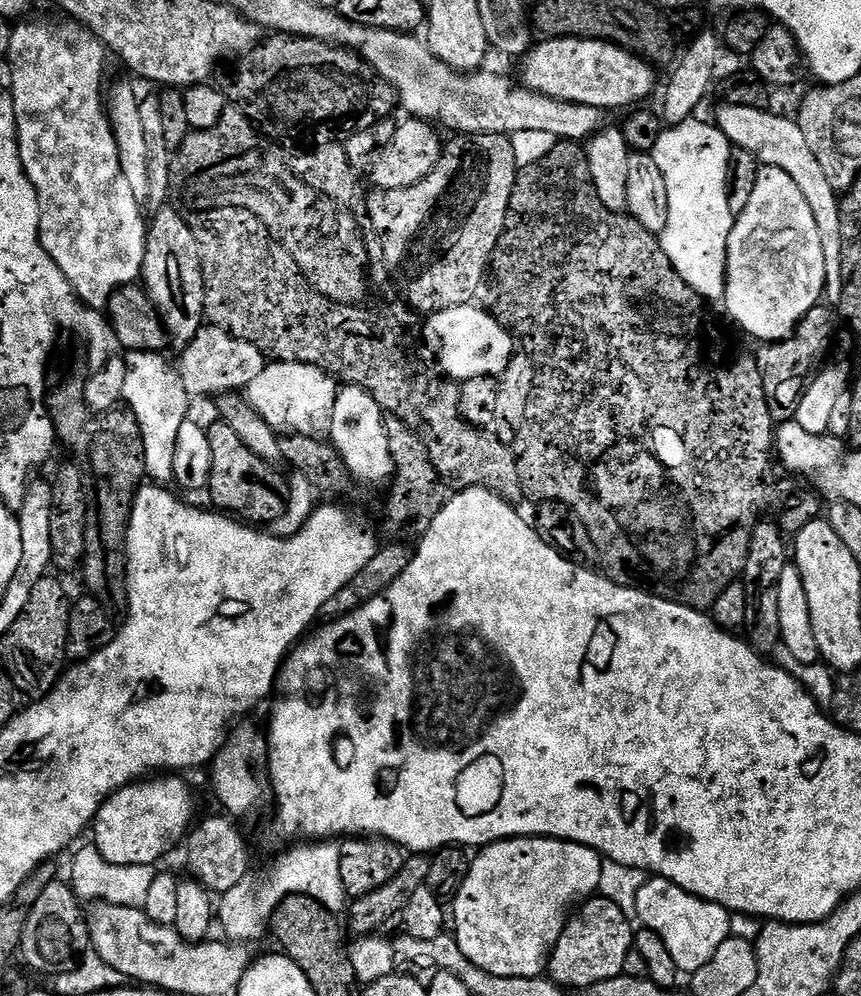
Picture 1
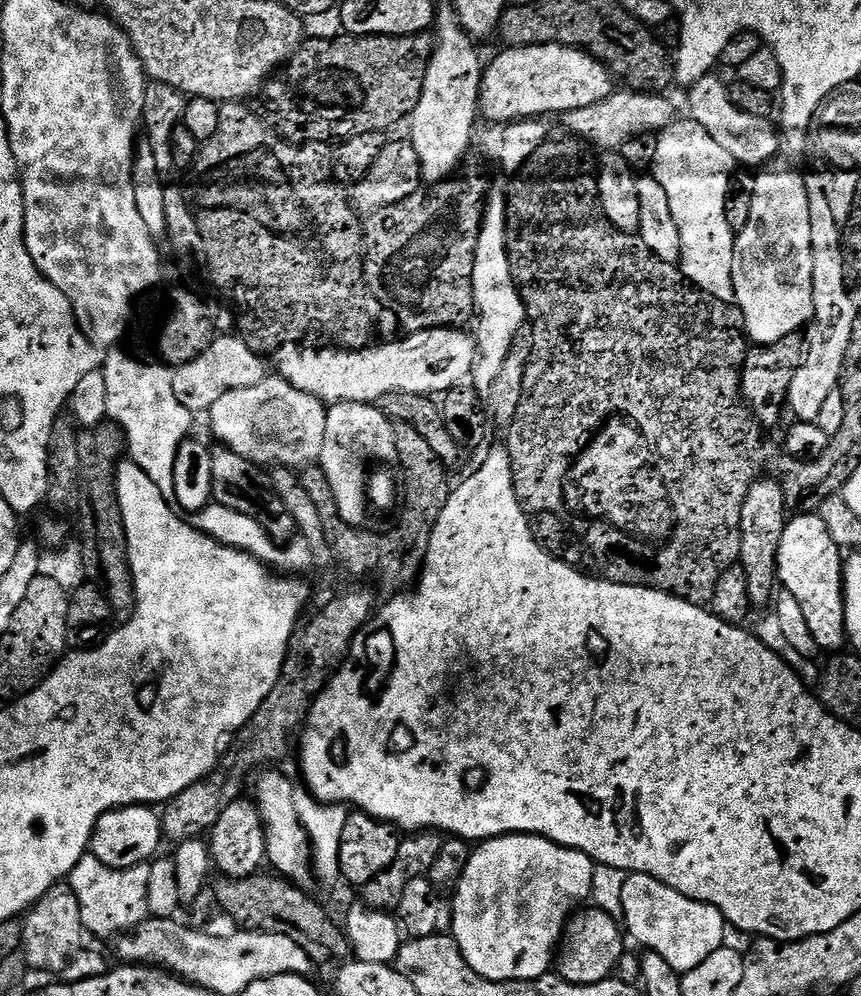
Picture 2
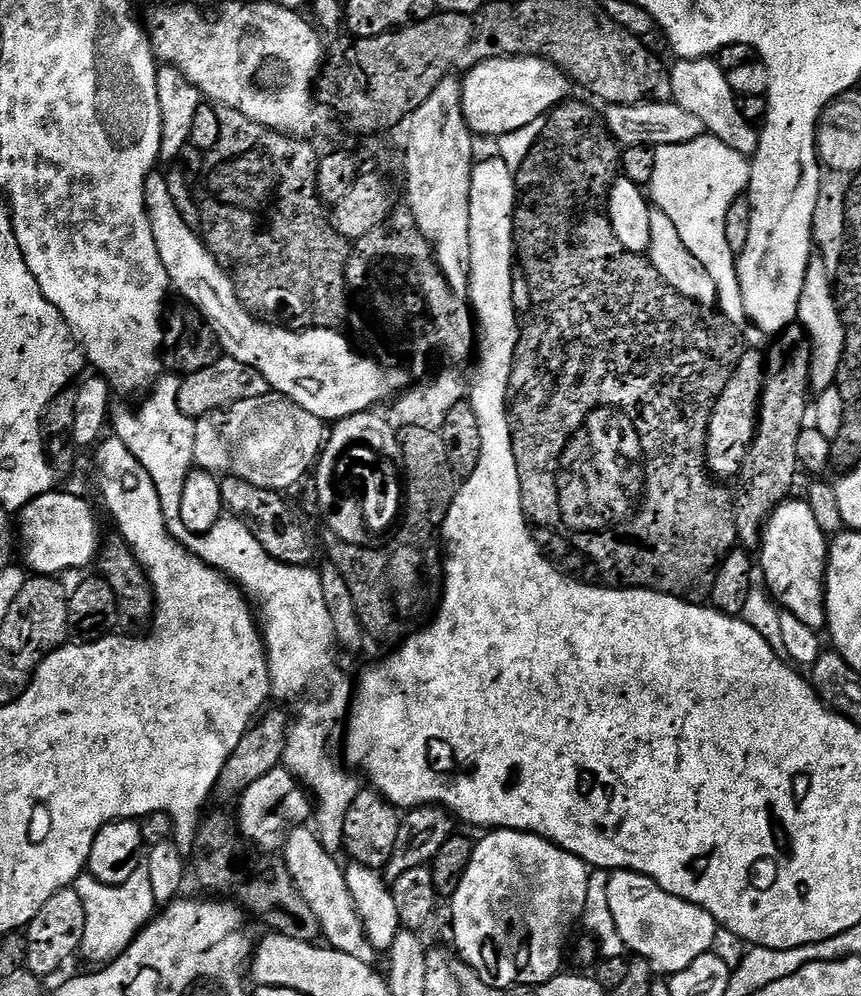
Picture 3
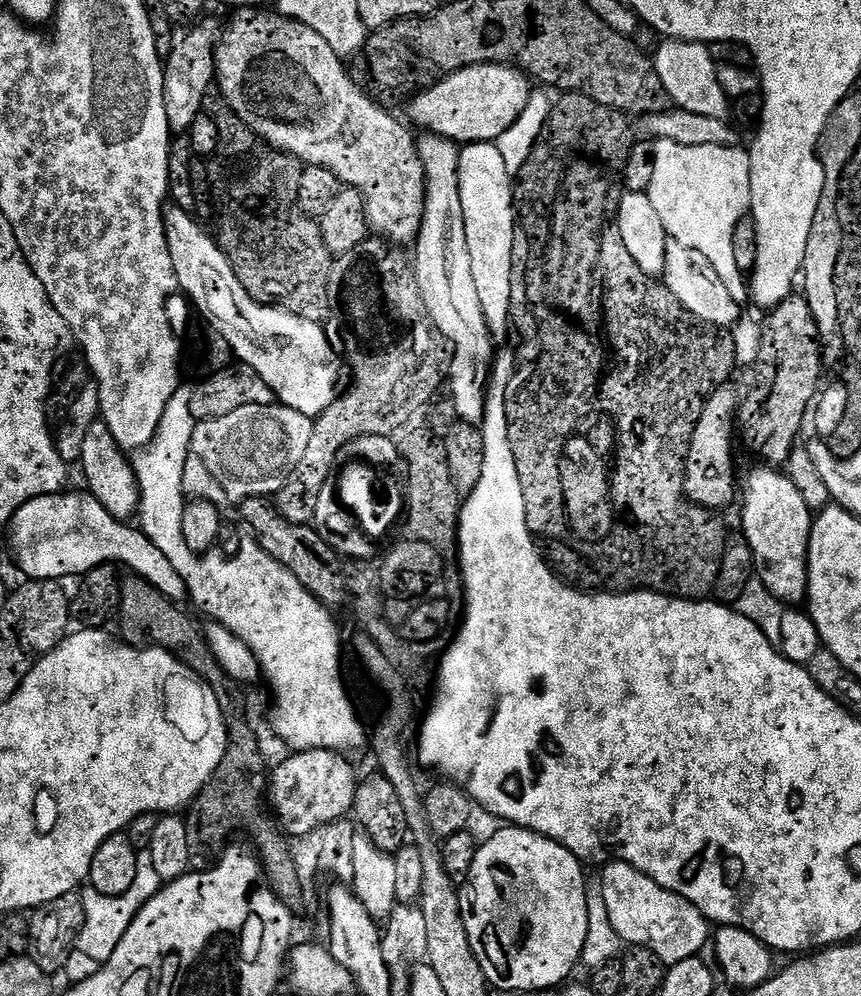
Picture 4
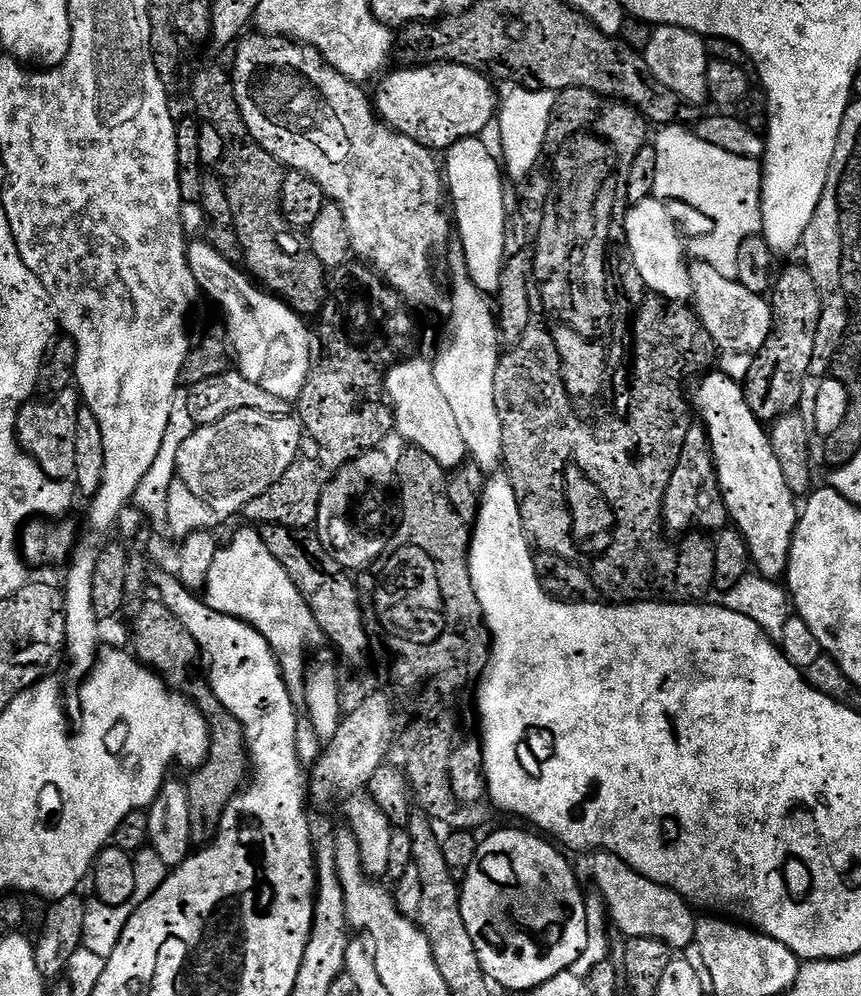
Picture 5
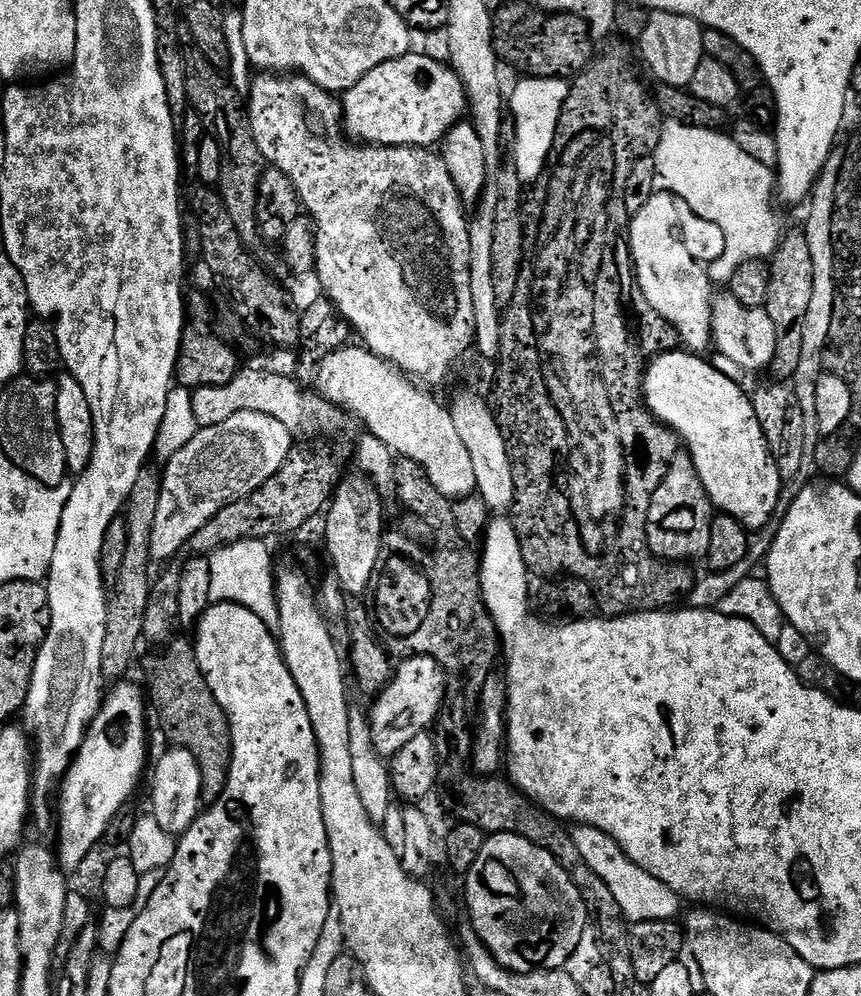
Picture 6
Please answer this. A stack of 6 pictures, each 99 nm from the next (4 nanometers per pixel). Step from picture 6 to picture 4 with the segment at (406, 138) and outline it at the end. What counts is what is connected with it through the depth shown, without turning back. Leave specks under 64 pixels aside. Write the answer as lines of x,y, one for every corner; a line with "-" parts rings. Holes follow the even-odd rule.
479,64
452,72
425,92
415,93
407,105
412,120
431,135
456,141
457,145
496,142
527,107
529,77
506,64

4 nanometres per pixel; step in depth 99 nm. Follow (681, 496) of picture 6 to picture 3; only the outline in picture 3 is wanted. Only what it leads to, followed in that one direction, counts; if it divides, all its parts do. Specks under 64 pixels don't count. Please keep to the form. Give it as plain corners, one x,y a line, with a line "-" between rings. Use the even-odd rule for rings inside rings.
745,350
734,374
730,374
730,382
726,382
726,390
718,398
708,423
708,451
706,463
709,473
717,481
728,482
728,479
739,477
742,462
756,437
756,421
760,419
760,395
764,389
764,370
766,356
762,352

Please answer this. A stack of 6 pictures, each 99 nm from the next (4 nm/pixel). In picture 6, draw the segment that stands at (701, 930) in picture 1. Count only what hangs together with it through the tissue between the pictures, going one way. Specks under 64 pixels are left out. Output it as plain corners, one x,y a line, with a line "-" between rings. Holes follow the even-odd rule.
587,826
573,827
570,833
582,858
609,886
625,921
632,924
662,924
677,919
676,915
680,912
680,904
682,905
680,893
662,882
654,873
647,872
643,864
629,858
614,837

